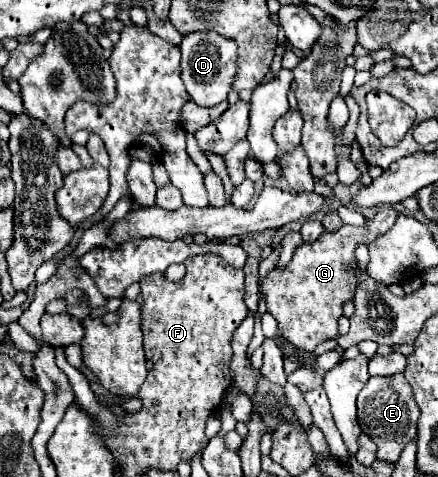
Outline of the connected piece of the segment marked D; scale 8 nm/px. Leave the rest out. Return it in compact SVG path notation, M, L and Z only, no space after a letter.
M191 32L183 36L181 44L181 78L191 100L199 106L215 106L223 102L233 86L237 74L237 42L217 32Z

